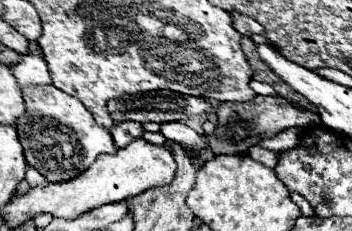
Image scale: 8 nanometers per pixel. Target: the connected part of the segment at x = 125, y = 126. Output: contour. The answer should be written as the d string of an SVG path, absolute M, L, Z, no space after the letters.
M120 123L118 127L112 127L110 133L112 133L112 137L114 137L114 143L122 149L122 147L126 147L130 141L142 137L144 131L142 131L142 125L138 125L138 123Z

